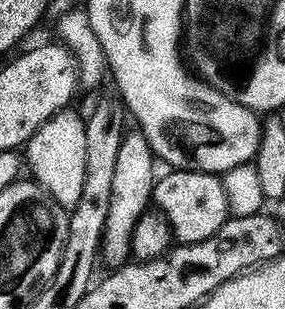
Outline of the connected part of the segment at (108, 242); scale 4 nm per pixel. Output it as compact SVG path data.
M136 128L126 131L120 142L114 179L111 180L110 207L107 210L107 221L101 238L100 255L102 261L109 263L109 266L116 268L124 265L130 257L133 235L137 230L135 226L152 201L153 186L157 179L153 162L155 163L155 155L141 131Z

